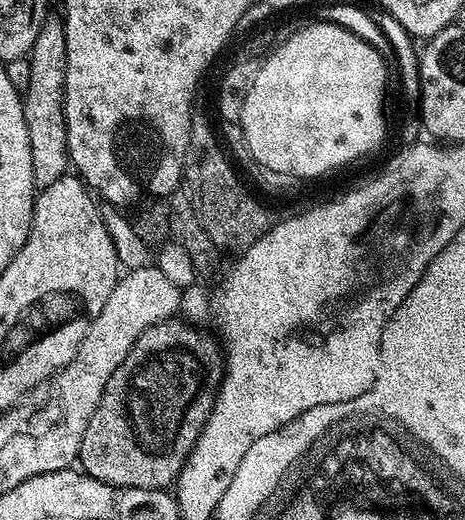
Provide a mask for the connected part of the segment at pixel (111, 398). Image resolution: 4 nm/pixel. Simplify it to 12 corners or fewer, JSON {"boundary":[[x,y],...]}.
{"boundary":[[148,327],[78,452],[120,488],[169,490],[214,409],[221,344]]}

